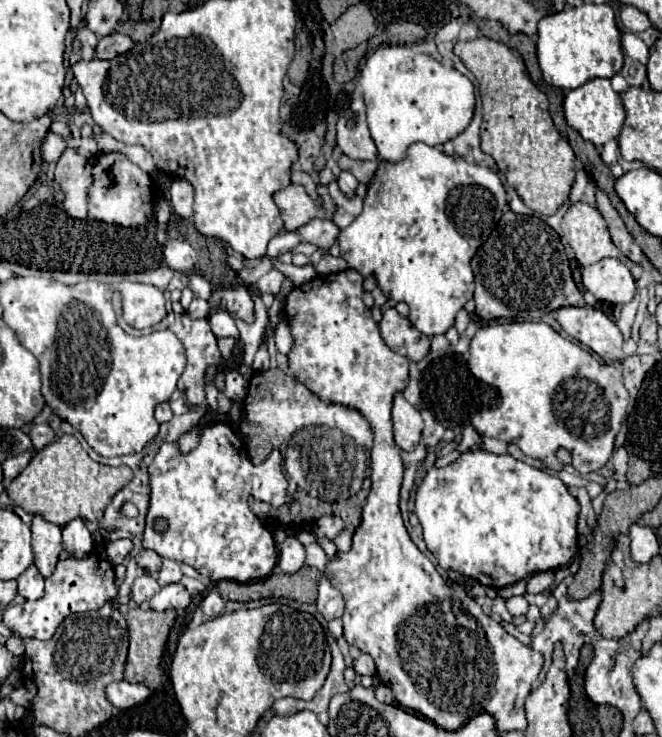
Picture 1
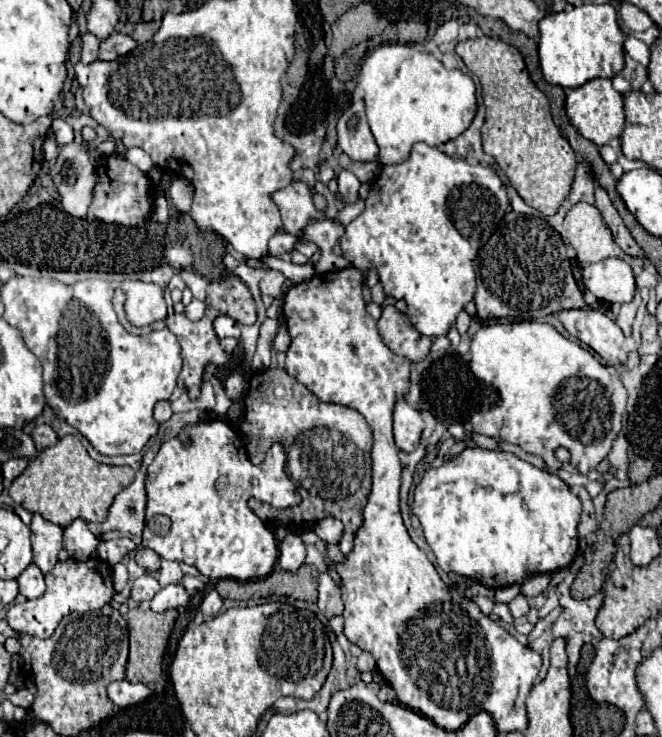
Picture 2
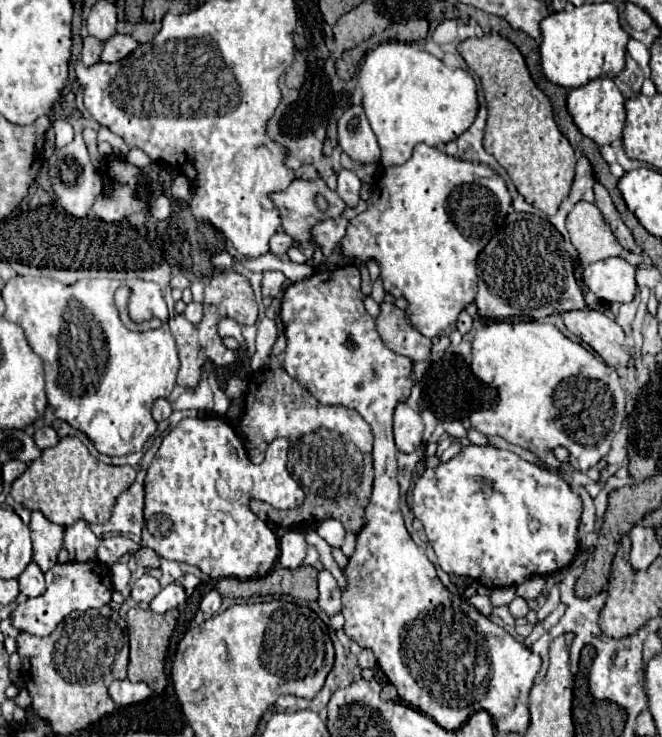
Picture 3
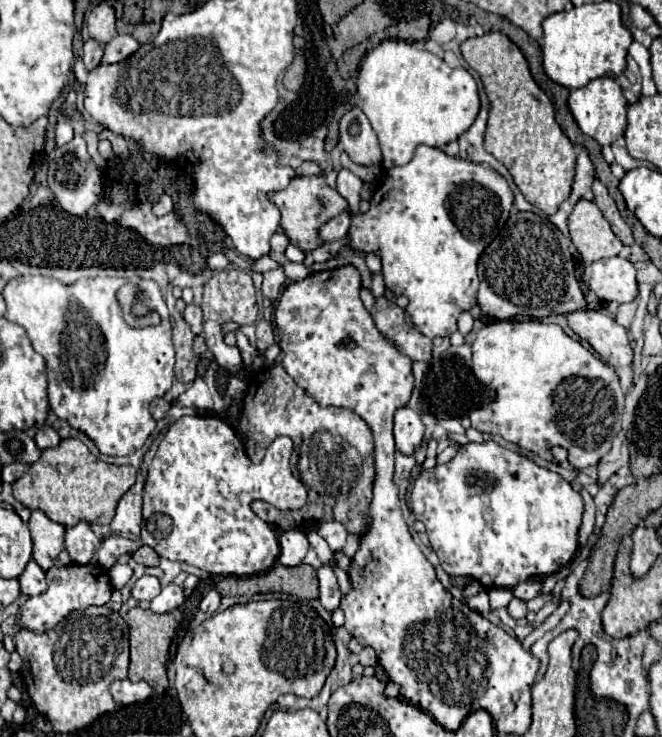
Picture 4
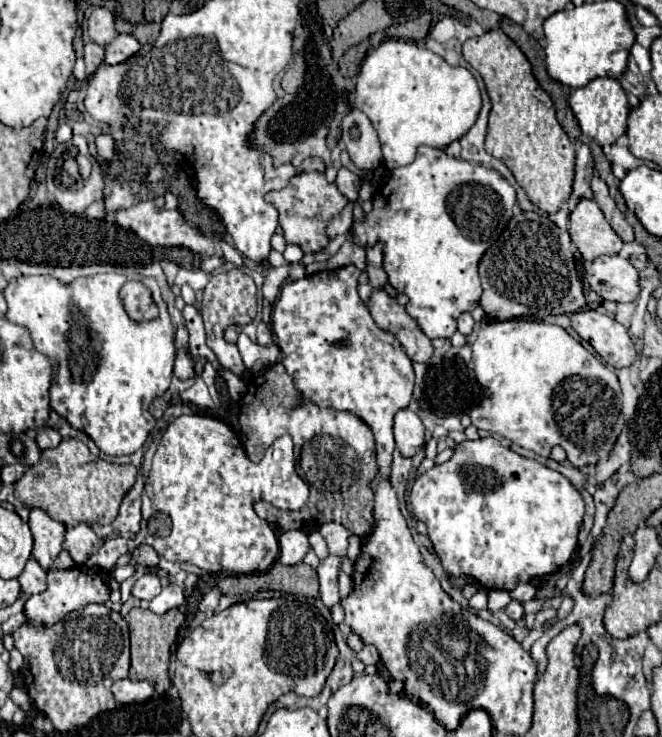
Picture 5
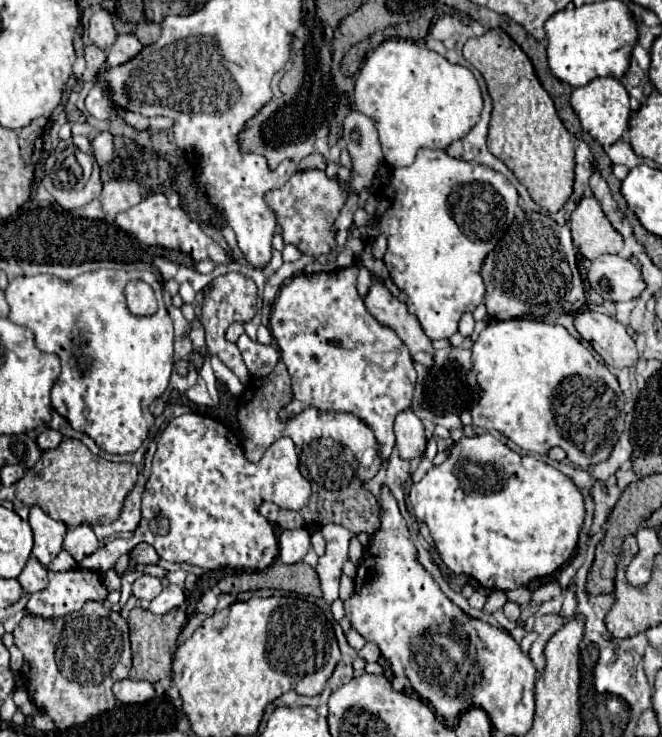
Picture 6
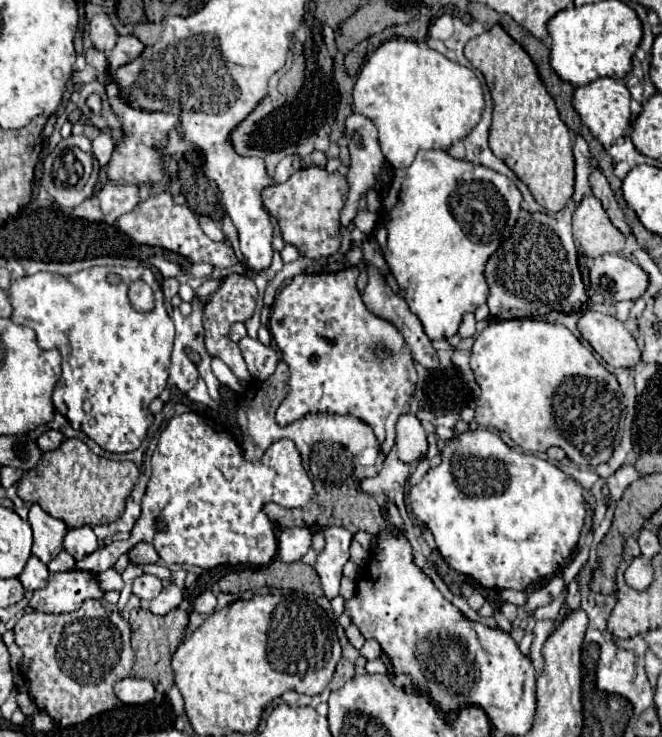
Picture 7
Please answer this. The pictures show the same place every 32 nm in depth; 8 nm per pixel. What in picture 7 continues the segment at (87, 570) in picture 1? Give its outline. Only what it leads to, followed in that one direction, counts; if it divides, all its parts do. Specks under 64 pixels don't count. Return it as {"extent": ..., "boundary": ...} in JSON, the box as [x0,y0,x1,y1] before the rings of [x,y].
{"extent":[30,572,104,614],"boundary":[[[54,572],[50,574],[46,588],[34,592],[30,606],[40,612],[60,614],[80,608],[86,598],[102,598],[102,594],[104,592],[98,588],[98,582],[90,572]]]}

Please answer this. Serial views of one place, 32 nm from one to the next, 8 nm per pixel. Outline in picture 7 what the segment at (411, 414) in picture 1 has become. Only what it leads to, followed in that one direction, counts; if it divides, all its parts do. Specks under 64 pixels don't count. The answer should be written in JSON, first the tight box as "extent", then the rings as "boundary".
{"extent":[396,414,428,462],"boundary":[[[404,414],[400,416],[396,424],[396,448],[398,448],[398,458],[400,462],[414,462],[422,460],[428,454],[428,442],[426,442],[426,432],[416,416]]]}

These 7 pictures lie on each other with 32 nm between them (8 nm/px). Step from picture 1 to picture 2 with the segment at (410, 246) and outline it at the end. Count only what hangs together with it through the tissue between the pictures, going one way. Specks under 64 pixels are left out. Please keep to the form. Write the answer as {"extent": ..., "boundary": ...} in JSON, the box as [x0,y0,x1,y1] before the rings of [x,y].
{"extent":[340,142,510,336],"boundary":[[[418,142],[406,162],[382,166],[380,178],[372,186],[366,200],[366,210],[346,226],[346,232],[340,238],[342,256],[362,272],[376,266],[384,292],[396,300],[404,298],[408,302],[406,314],[412,326],[424,336],[442,336],[450,332],[458,312],[462,312],[474,298],[476,272],[472,262],[508,208],[510,200],[506,186],[492,168],[468,164],[462,158],[446,156],[438,148]]]}

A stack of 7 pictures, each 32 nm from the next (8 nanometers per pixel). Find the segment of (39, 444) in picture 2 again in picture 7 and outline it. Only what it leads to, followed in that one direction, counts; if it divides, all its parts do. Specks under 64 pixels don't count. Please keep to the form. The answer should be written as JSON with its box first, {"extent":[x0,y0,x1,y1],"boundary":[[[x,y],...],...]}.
{"extent":[38,430,64,452],"boundary":[[[48,430],[38,438],[38,446],[42,452],[50,452],[50,450],[56,450],[62,444],[62,440],[64,436],[58,430]]]}

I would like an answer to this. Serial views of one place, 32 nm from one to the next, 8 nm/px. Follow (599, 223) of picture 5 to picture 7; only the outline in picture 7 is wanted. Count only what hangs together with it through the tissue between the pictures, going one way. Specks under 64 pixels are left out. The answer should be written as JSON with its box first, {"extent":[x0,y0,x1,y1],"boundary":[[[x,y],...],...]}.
{"extent":[572,196,624,256],"boundary":[[[586,196],[572,216],[574,240],[580,250],[590,256],[618,254],[624,248],[624,234],[608,220],[600,200],[596,196]]]}

